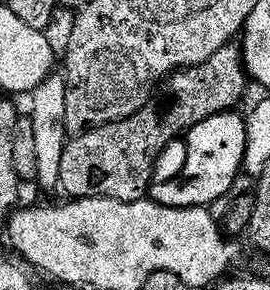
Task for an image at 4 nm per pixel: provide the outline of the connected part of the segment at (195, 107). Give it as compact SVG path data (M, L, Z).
M235 44L222 47L218 55L210 55L206 63L173 73L159 86L158 92L147 105L143 105L134 115L121 121L111 121L97 129L73 136L67 142L62 155L62 167L59 188L68 192L72 199L82 197L105 197L122 203L134 203L149 196L153 184L152 172L156 169L156 160L167 145L183 138L198 123L210 119L219 113L226 113L237 108L236 104L244 97L250 86L250 78L244 68L244 54Z

